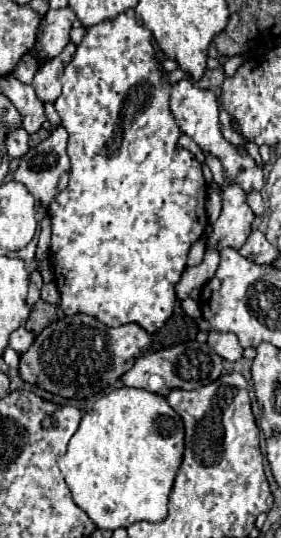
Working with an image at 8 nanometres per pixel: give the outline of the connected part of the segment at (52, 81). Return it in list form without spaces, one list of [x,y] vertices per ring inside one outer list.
[[[67,44],[65,50],[57,58],[45,62],[37,70],[31,86],[33,86],[33,90],[35,90],[35,94],[37,94],[37,98],[41,102],[55,102],[61,96],[61,76],[63,76],[63,68],[71,60],[73,52],[75,52],[75,44]]]

